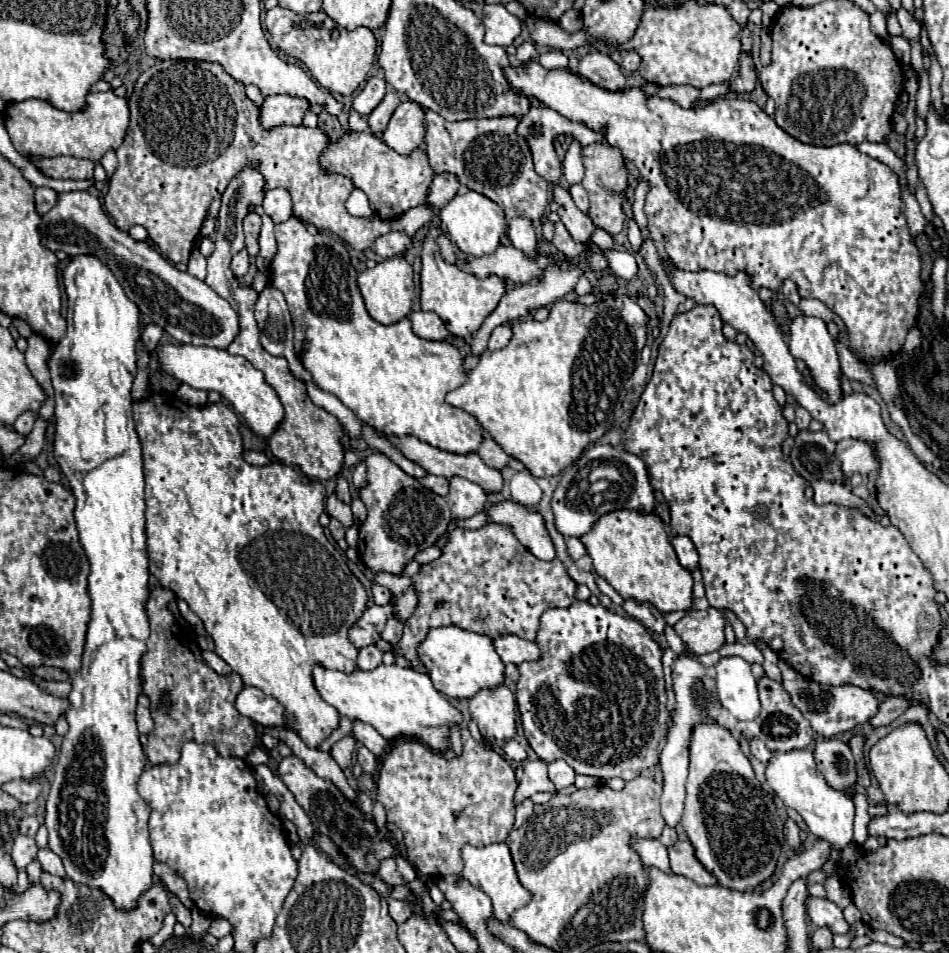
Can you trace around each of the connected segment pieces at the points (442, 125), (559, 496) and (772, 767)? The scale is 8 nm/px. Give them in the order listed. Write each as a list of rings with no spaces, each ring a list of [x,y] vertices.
[[[428,110],[426,112],[426,154],[430,158],[430,166],[436,174],[454,174],[460,184],[468,186],[474,192],[480,192],[500,204],[508,218],[528,218],[532,222],[540,220],[548,206],[548,182],[534,172],[532,152],[528,150],[528,142],[516,134],[518,120],[512,116],[502,118],[484,118],[484,120],[462,120],[462,122],[448,122],[440,114]]]
[[[592,444],[584,454],[562,472],[562,480],[554,490],[552,510],[556,516],[556,528],[564,536],[584,536],[594,522],[614,510],[636,510],[648,514],[654,510],[655,492],[648,482],[644,462],[626,452],[622,446],[612,448],[608,444]]]
[[[772,750],[772,758],[766,762],[766,782],[774,790],[774,794],[788,806],[794,808],[804,822],[808,824],[810,832],[818,838],[828,840],[834,846],[832,860],[838,862],[840,850],[850,844],[852,838],[852,820],[854,820],[854,802],[852,798],[836,792],[826,784],[822,774],[816,768],[812,750]]]

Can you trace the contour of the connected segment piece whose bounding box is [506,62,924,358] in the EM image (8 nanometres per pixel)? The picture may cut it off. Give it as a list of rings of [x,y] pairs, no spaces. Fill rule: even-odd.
[[[528,62],[526,68],[510,66],[510,68],[506,68],[506,78],[514,90],[522,92],[528,98],[538,98],[542,104],[556,110],[564,118],[574,120],[574,122],[584,122],[586,126],[590,126],[594,130],[602,130],[608,144],[618,148],[624,154],[624,160],[632,162],[638,168],[640,176],[650,182],[650,192],[646,196],[646,206],[644,206],[650,238],[656,244],[664,244],[670,260],[678,268],[690,270],[690,272],[714,270],[714,272],[724,272],[730,276],[736,274],[738,270],[746,270],[752,276],[754,288],[772,288],[772,290],[780,288],[780,284],[790,278],[798,284],[802,298],[816,298],[816,300],[824,302],[832,312],[836,312],[844,320],[848,332],[840,332],[840,338],[850,350],[858,352],[860,358],[866,358],[866,356],[890,358],[892,354],[896,354],[900,350],[908,330],[914,326],[914,320],[918,314],[918,298],[920,298],[924,286],[920,280],[920,254],[908,234],[908,226],[906,226],[906,218],[904,218],[904,200],[902,200],[900,180],[886,164],[862,154],[856,146],[850,146],[850,144],[838,144],[838,146],[830,146],[830,148],[802,144],[802,142],[794,140],[790,134],[786,134],[774,122],[774,118],[768,116],[762,108],[758,108],[752,100],[744,100],[738,96],[722,98],[716,102],[706,102],[704,106],[700,104],[700,106],[684,110],[672,100],[662,100],[658,96],[646,98],[640,88],[628,88],[624,92],[610,92],[604,88],[598,88],[596,84],[592,84],[590,80],[584,80],[582,76],[572,74],[570,70],[546,70],[538,62]]]

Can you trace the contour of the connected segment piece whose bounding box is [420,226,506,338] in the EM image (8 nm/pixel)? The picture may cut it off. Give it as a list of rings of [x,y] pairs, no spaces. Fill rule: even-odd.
[[[430,226],[426,228],[426,234],[422,236],[422,270],[420,270],[420,304],[422,310],[436,312],[442,322],[446,324],[448,332],[460,338],[470,338],[482,322],[492,314],[492,310],[498,306],[502,294],[506,292],[504,280],[498,276],[488,278],[476,278],[468,272],[462,272],[456,264],[444,262],[440,256],[440,248],[436,238],[444,234],[446,230],[442,226]]]

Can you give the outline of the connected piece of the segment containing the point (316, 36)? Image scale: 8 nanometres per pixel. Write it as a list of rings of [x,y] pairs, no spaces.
[[[276,6],[266,12],[266,28],[278,48],[306,64],[312,78],[316,78],[332,94],[352,96],[354,90],[366,80],[366,74],[374,64],[376,38],[372,30],[364,26],[356,30],[346,30],[322,10],[314,14],[296,14],[292,10]]]

